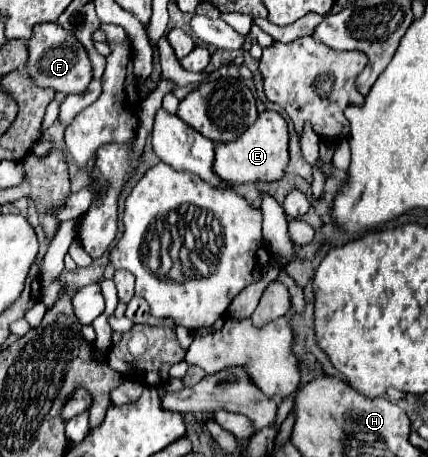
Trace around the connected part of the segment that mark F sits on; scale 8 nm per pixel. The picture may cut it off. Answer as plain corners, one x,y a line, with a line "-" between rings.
42,22
34,26
34,32
28,40
26,68
28,68
28,76
36,86
52,88
64,94
84,92
92,82
92,68
90,68
90,60
84,46
74,38
74,34
70,34
56,22

